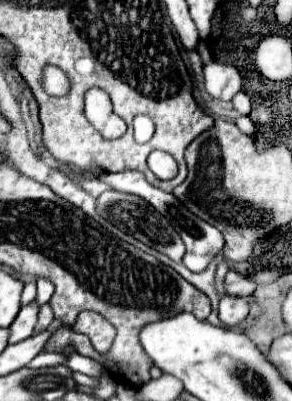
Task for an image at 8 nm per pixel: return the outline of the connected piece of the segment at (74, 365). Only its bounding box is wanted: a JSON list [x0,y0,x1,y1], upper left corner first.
[66,353,98,375]

